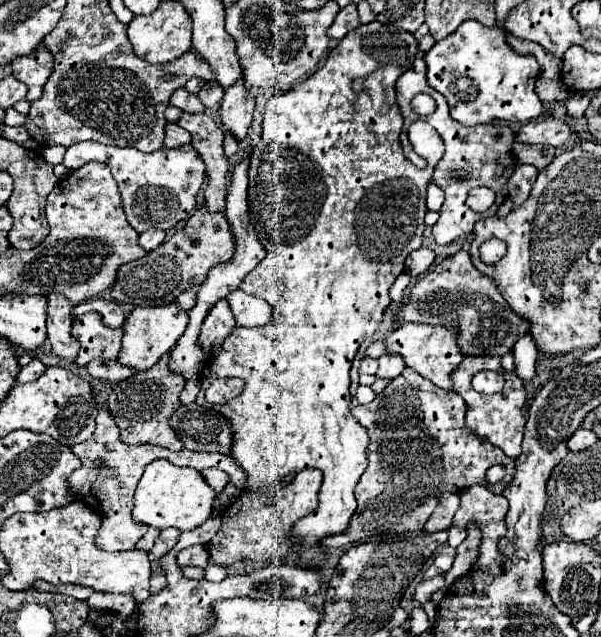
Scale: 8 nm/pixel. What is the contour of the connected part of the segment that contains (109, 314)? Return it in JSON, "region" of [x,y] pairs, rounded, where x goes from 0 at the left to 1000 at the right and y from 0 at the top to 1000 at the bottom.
{"region":[[[150,469],[150,473],[140,473],[133,479],[123,479],[120,482],[120,498],[130,498],[130,495],[146,491],[146,488],[160,488],[160,485],[170,491],[173,507],[183,510],[183,513],[203,513],[206,504],[210,504],[203,479],[190,476],[190,473],[180,473],[180,469]]]}

